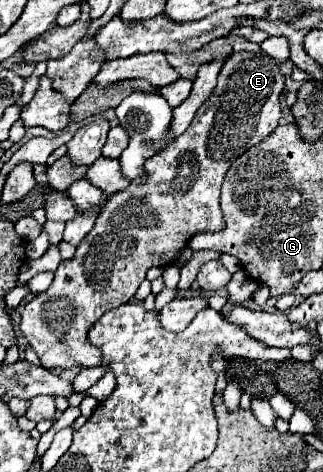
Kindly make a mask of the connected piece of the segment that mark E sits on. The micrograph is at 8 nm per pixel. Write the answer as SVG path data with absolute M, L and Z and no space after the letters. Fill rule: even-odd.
M240 52L222 66L218 86L214 88L210 102L198 112L196 120L192 120L188 130L178 136L172 148L166 148L160 156L148 160L148 184L130 184L126 190L116 192L114 200L104 206L104 212L100 212L100 220L96 220L92 232L88 232L88 236L78 244L74 256L58 266L50 288L36 294L24 306L20 330L36 350L44 368L66 370L72 366L102 366L100 348L88 342L88 330L102 318L102 314L126 304L136 294L152 266L170 266L176 252L186 248L192 236L200 232L218 232L224 228L224 216L220 210L220 188L224 174L228 172L232 160L274 132L280 120L278 98L282 90L284 76L270 56Z

